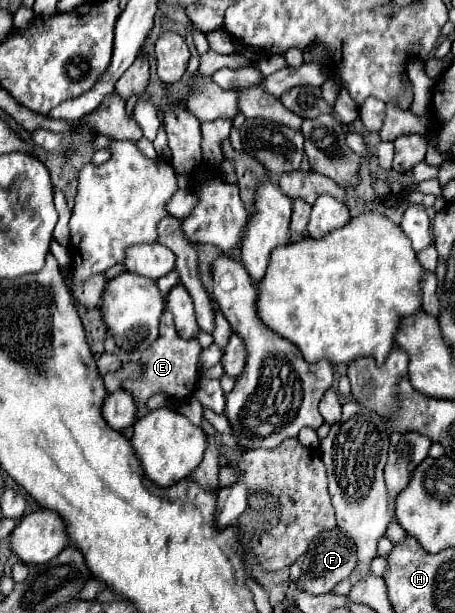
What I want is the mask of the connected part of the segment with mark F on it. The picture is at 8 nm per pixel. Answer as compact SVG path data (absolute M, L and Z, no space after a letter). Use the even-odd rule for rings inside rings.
M336 527L320 533L318 541L312 541L308 553L304 555L300 569L302 569L302 575L296 583L298 591L308 591L312 595L330 593L340 581L350 577L352 571L356 569L356 545L352 545L352 537L348 537L346 533L340 533Z

